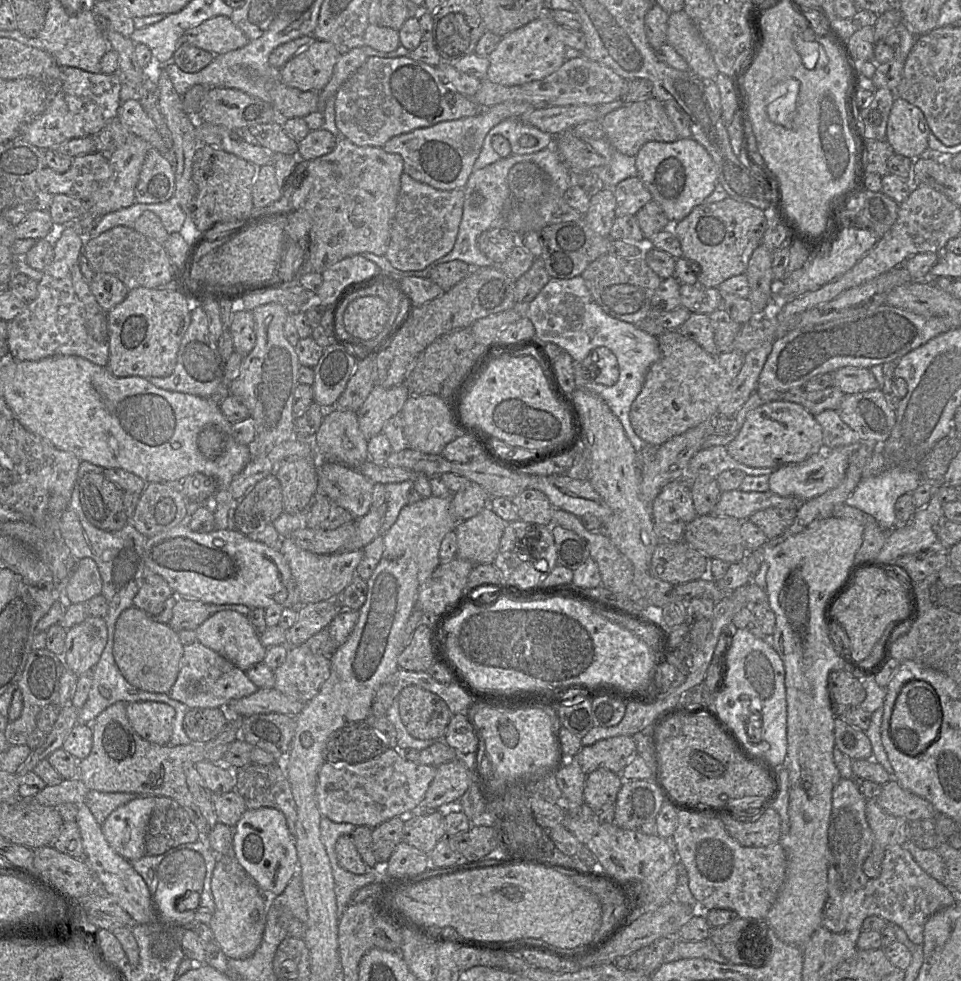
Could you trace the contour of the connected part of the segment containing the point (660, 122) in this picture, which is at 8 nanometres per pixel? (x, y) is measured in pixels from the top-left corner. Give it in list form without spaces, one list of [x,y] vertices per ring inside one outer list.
[[[651,95],[635,102],[626,103],[621,108],[607,113],[600,119],[600,123],[611,146],[627,156],[636,156],[640,148],[650,141],[675,142],[679,139],[661,101]]]

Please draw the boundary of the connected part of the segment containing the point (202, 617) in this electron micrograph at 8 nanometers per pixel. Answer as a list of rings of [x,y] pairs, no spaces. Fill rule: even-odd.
[[[177,597],[169,626],[176,632],[196,630],[211,614],[203,602],[184,597]]]

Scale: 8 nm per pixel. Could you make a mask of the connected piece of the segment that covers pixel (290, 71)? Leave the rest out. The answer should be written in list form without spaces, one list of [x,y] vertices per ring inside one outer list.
[[[314,39],[280,69],[280,80],[301,91],[321,91],[340,56],[332,43]]]

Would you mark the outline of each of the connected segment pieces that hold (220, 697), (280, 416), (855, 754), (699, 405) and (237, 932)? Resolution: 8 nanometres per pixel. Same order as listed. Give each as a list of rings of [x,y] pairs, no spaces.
[[[196,641],[184,646],[178,676],[168,694],[172,699],[187,705],[190,709],[226,708],[230,701],[249,696],[258,689],[247,677],[246,672]]]
[[[268,303],[253,311],[256,341],[252,351],[241,362],[239,375],[232,381],[230,395],[238,397],[255,422],[255,438],[248,445],[251,457],[266,455],[276,445],[294,437],[292,410],[294,391],[298,386],[300,363],[295,348],[284,335],[288,312],[278,303]]]
[[[839,716],[834,721],[835,746],[853,760],[874,759],[871,741],[865,731],[846,723]]]
[[[665,330],[657,339],[660,357],[649,367],[643,387],[629,412],[633,430],[651,446],[660,446],[713,418],[731,385],[716,355],[711,355],[692,339],[677,330]]]
[[[233,850],[231,855],[218,855],[217,862],[212,872],[211,891],[212,891],[214,904],[215,904],[215,910],[208,923],[208,926],[210,927],[217,944],[219,945],[220,949],[222,950],[222,952],[224,953],[227,959],[245,959],[250,957],[251,955],[253,955],[253,953],[256,951],[256,949],[261,943],[263,932],[266,925],[268,899],[270,899],[270,897],[267,897],[259,889],[259,887],[254,882],[254,880],[247,874],[247,872],[243,869],[243,867],[238,863],[238,861],[235,859],[233,855]]]

